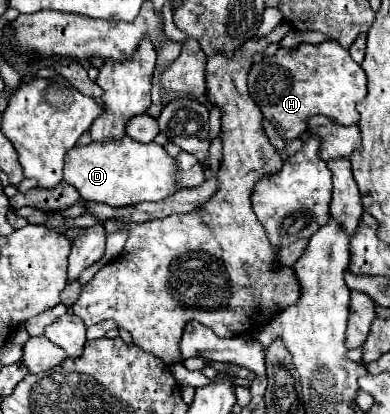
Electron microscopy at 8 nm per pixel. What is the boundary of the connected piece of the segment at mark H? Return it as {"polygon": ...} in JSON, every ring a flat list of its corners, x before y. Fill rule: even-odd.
{"polygon":[[325,41,319,45,301,43,295,49,279,47,275,55,255,61,249,71,249,93,253,101,259,105,263,117,275,125,279,137,283,141,289,141,301,137,307,131,307,119,311,115,325,115,331,117,333,121,339,121,341,125,357,125,359,113,355,105,367,95,367,77,361,65,351,61,349,51,343,49,337,41]]}

